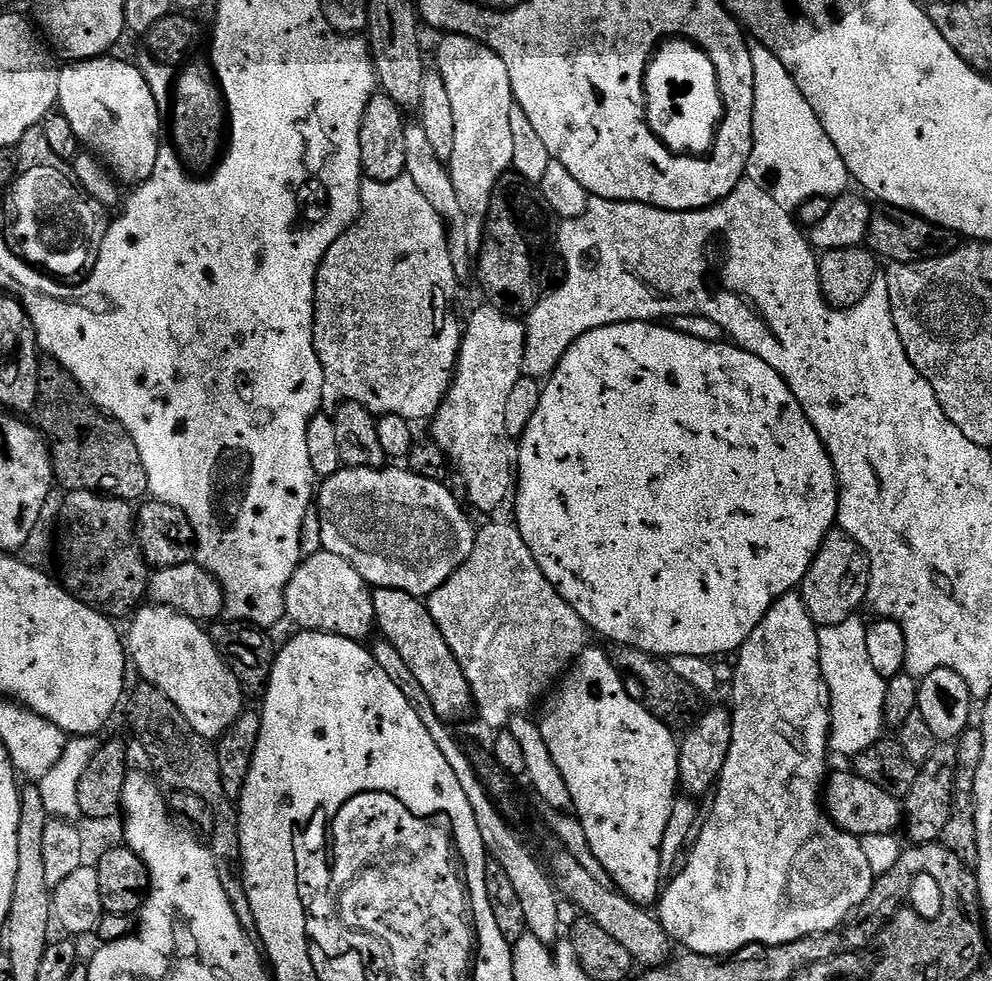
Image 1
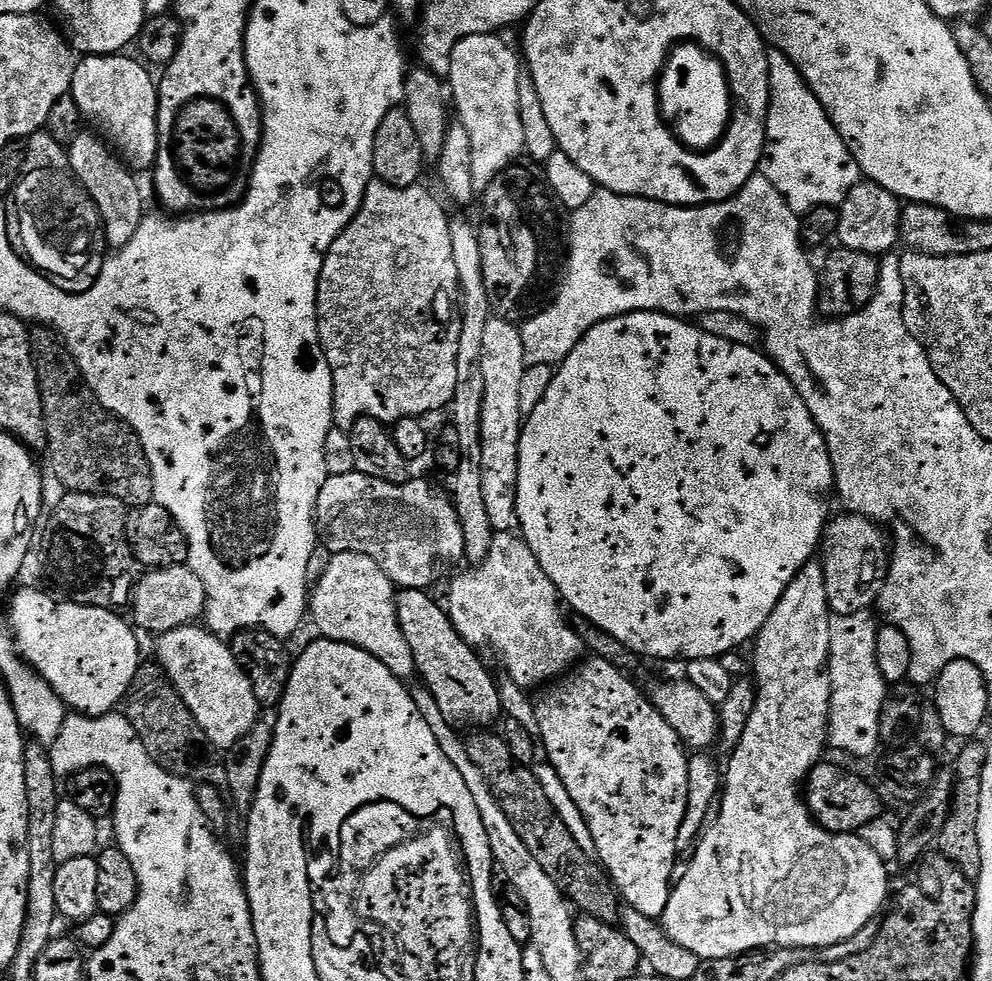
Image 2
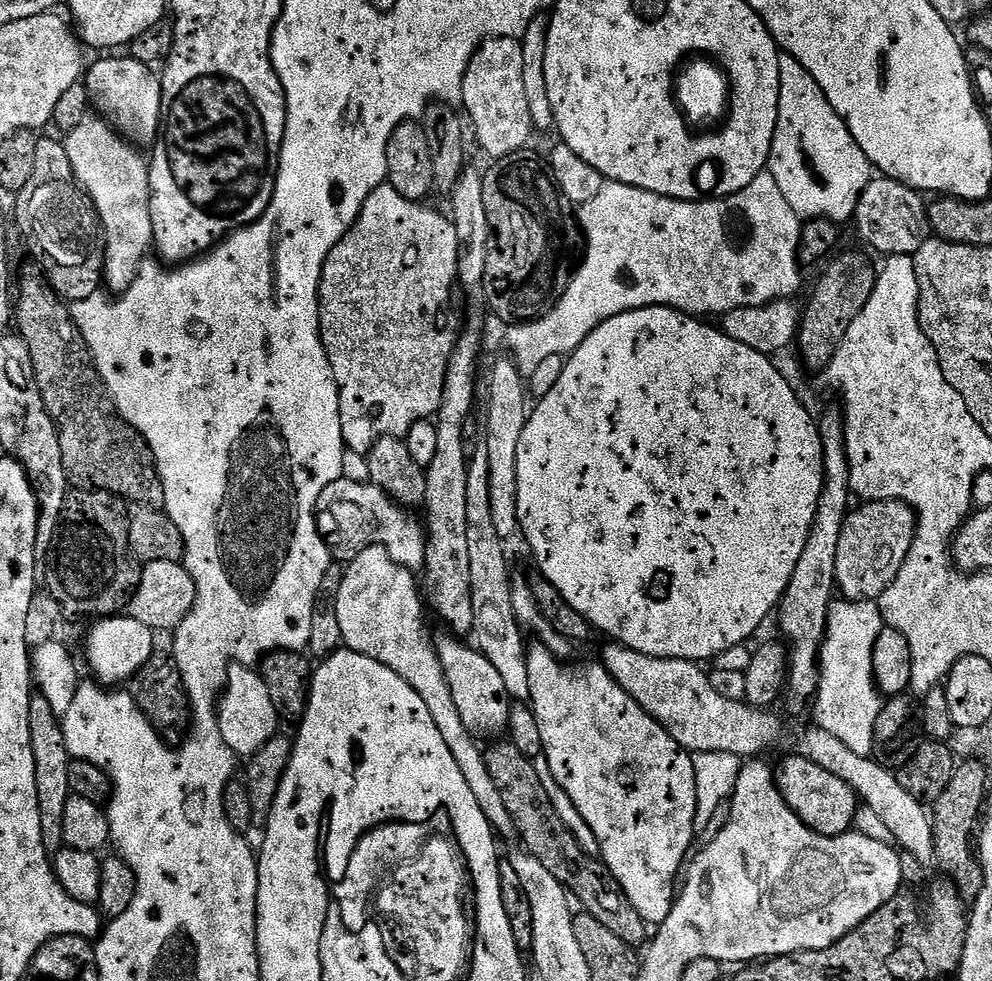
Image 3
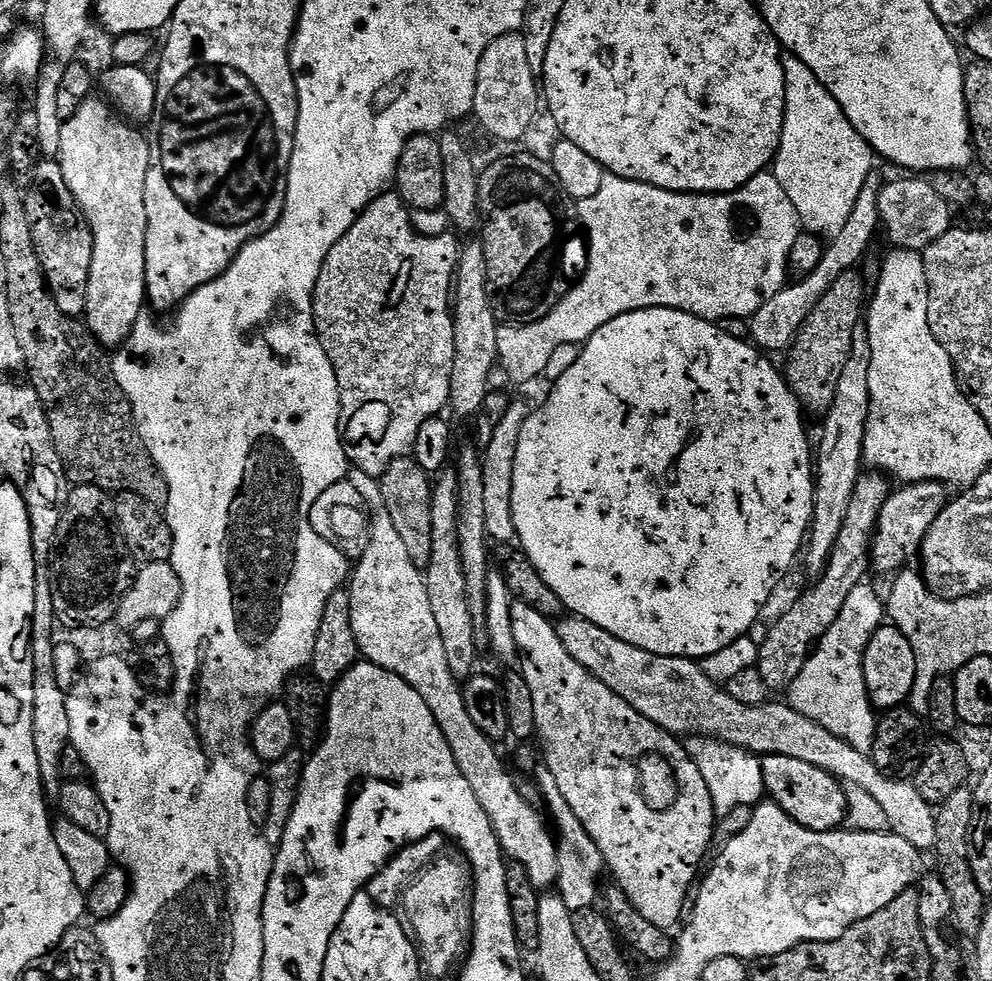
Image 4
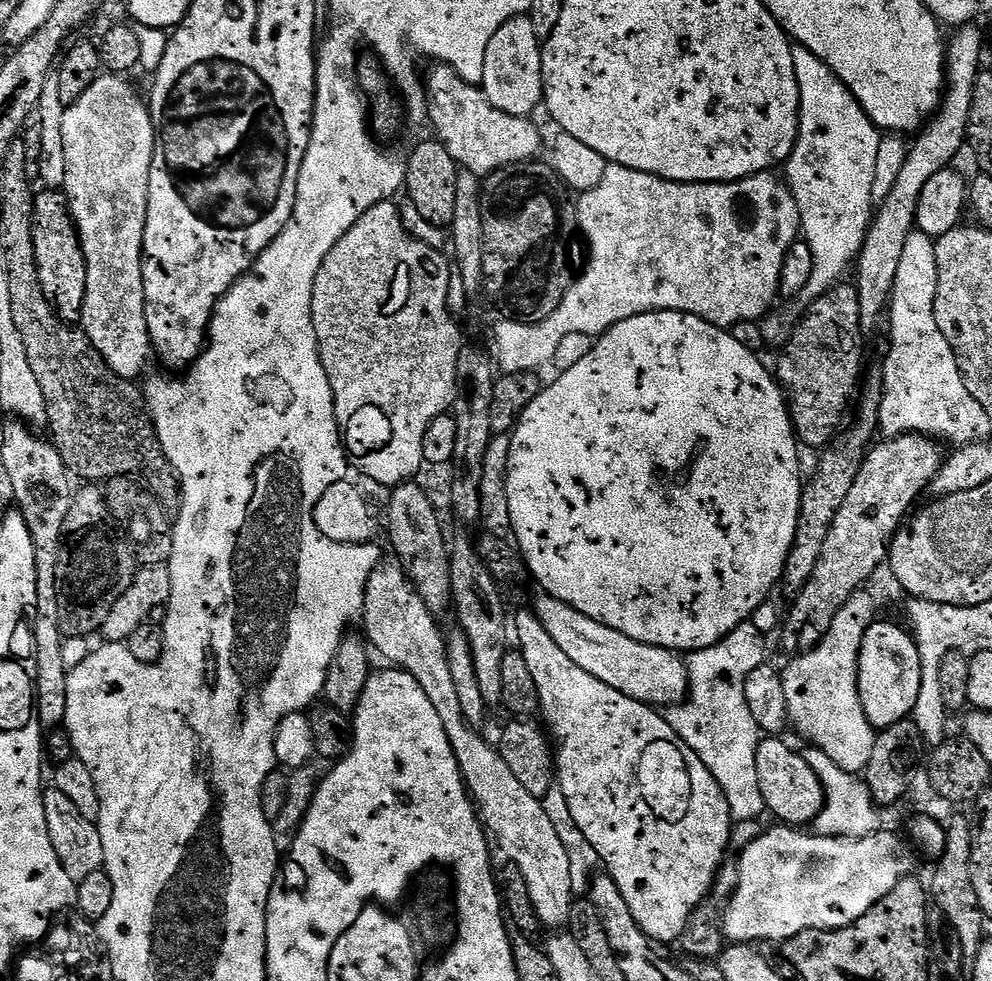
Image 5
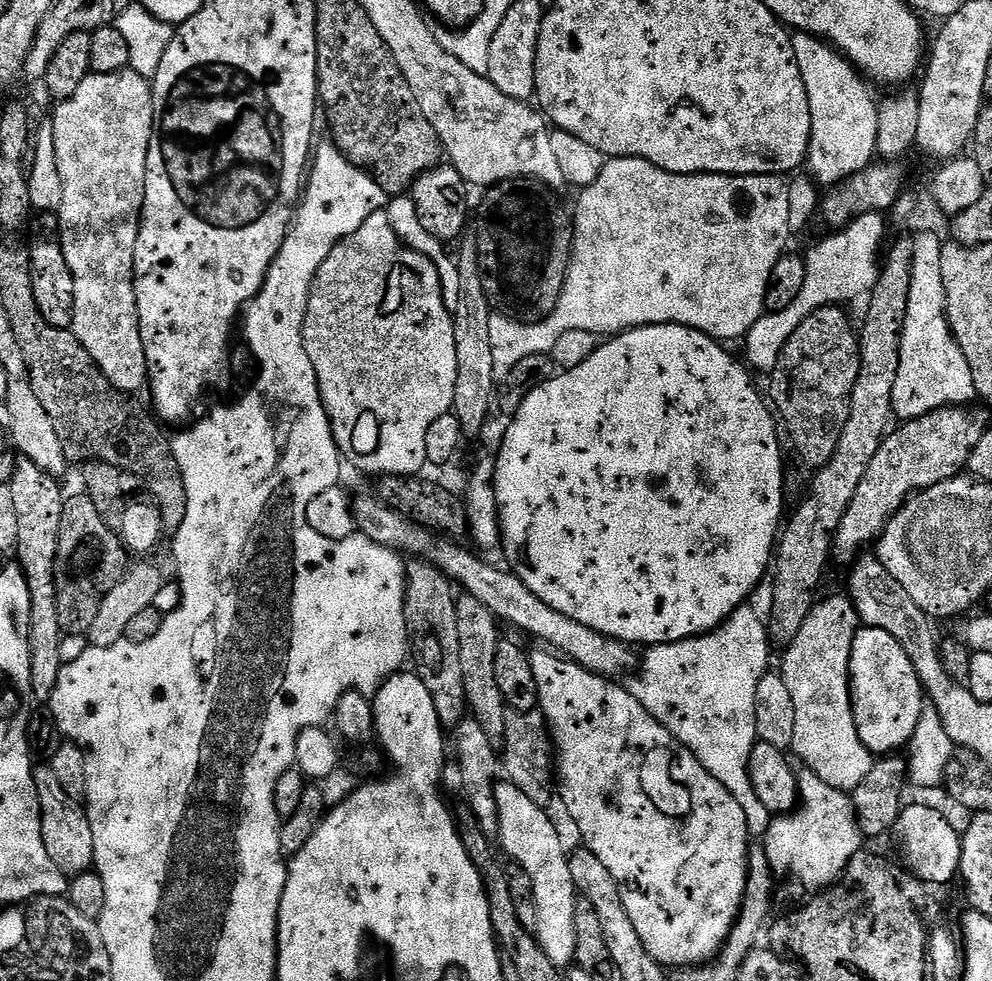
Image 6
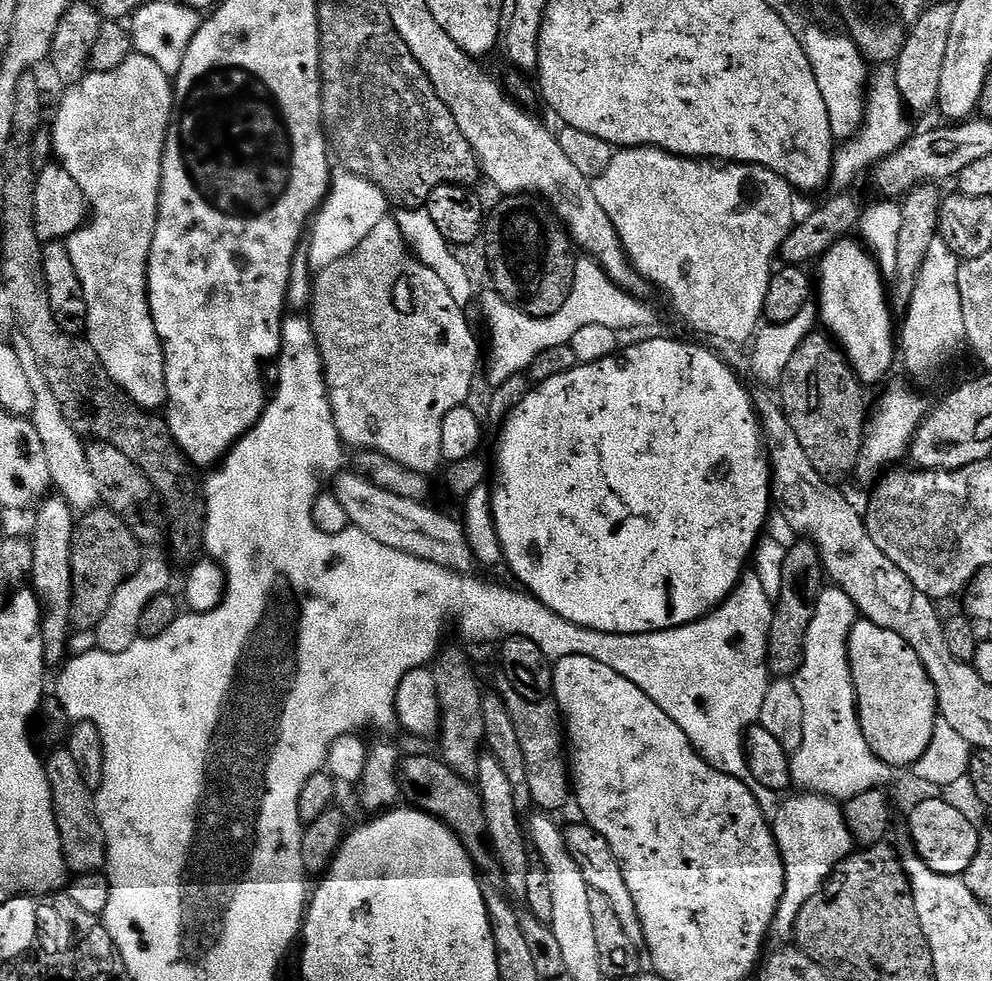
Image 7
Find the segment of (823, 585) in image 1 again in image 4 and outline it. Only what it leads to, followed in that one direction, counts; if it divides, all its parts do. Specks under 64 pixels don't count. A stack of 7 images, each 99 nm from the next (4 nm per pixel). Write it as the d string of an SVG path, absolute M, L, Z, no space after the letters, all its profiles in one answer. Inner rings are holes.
M923 480L917 484L905 484L893 491L881 508L877 518L875 536L871 544L871 567L880 572L896 574L907 560L915 561L920 551L920 543L926 538L934 518L949 502L949 489L939 480Z

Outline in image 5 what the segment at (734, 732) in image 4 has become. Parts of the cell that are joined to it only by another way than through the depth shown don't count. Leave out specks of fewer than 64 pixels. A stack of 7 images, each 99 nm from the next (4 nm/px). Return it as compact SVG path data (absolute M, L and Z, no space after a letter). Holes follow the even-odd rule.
M540 594L530 608L542 622L546 634L554 638L558 650L562 650L574 666L582 666L582 670L594 674L598 682L614 686L618 694L653 706L675 706L689 695L688 665L668 648L634 642L634 638L626 638L626 634L618 634L618 630L610 630L610 626L602 626L602 622L594 622L594 618L586 618L586 614L574 610L574 606L566 606L566 602L547 594Z

